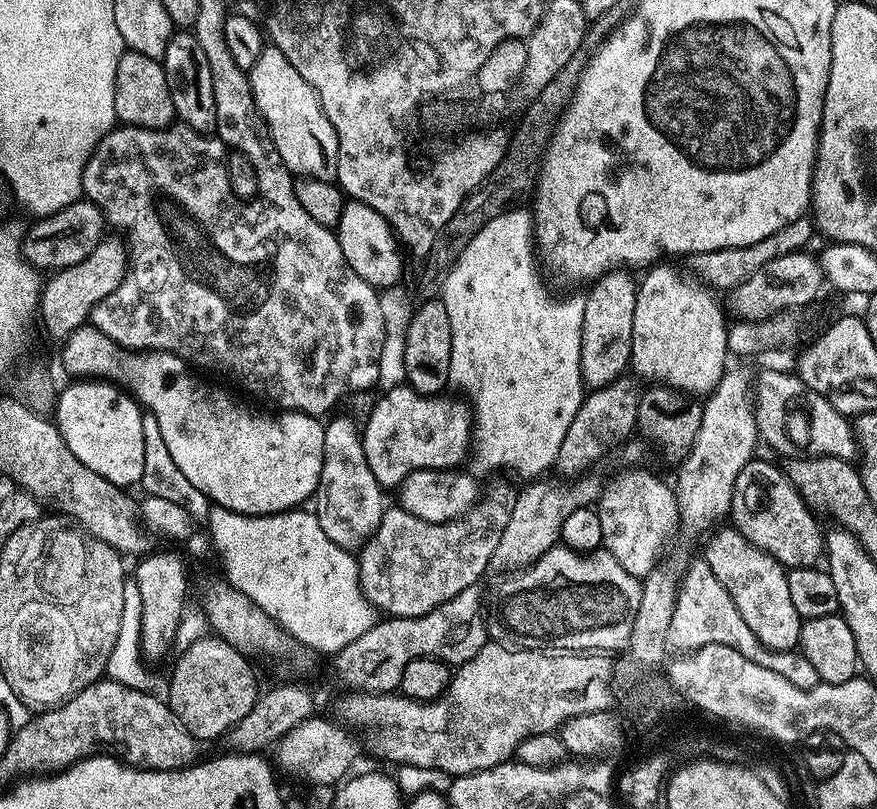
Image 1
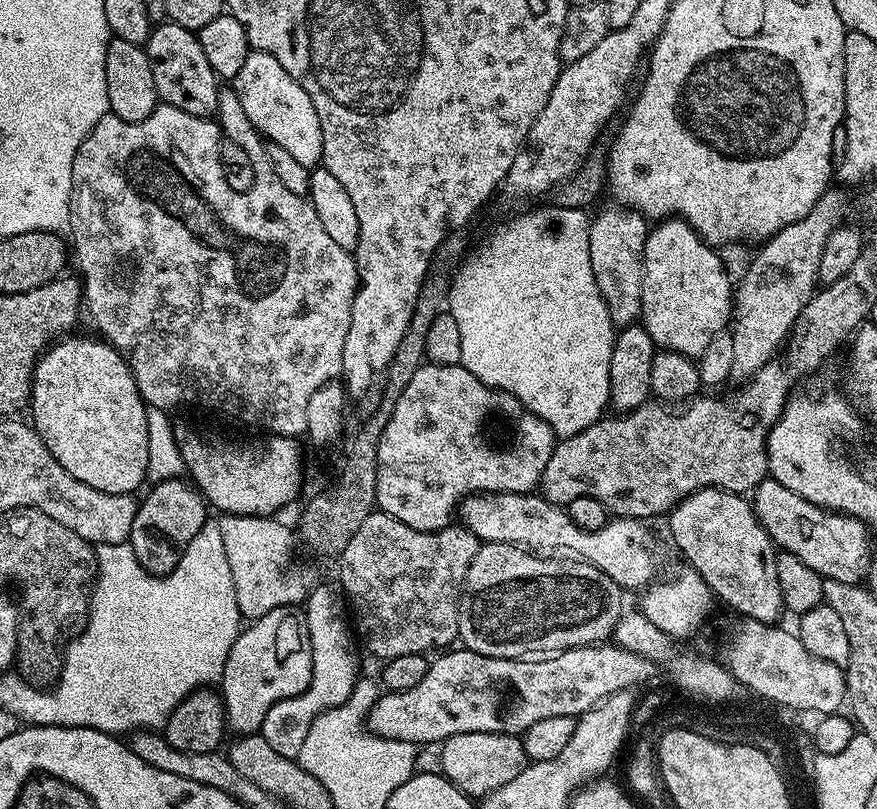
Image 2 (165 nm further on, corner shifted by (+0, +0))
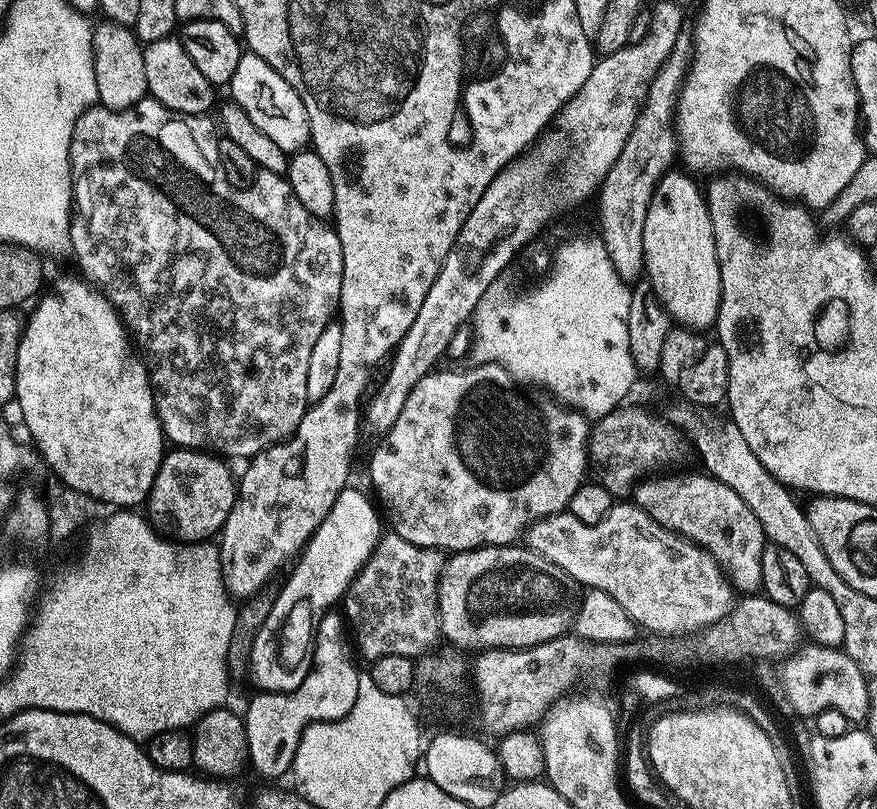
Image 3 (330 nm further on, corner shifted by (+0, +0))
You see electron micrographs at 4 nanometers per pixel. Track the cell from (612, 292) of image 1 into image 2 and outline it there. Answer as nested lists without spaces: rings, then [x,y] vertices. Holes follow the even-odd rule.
[[[611,206],[604,208],[597,216],[591,217],[588,225],[588,241],[590,242],[590,266],[594,270],[594,278],[602,298],[606,302],[606,310],[610,310],[612,323],[617,326],[635,324],[640,320],[642,306],[642,278],[644,277],[644,247],[650,231],[650,224],[645,217],[632,208]]]

